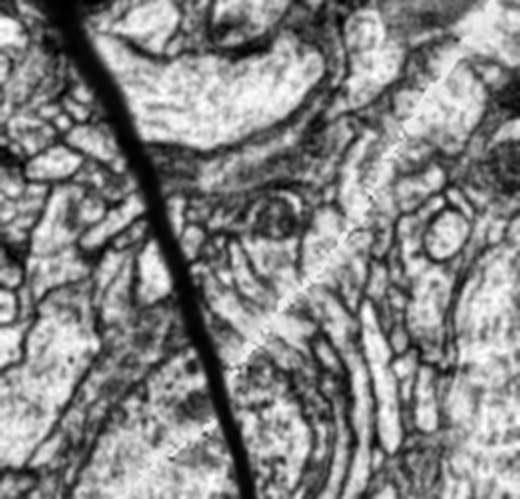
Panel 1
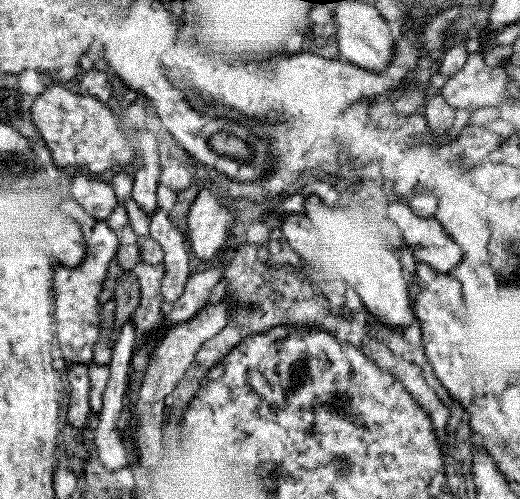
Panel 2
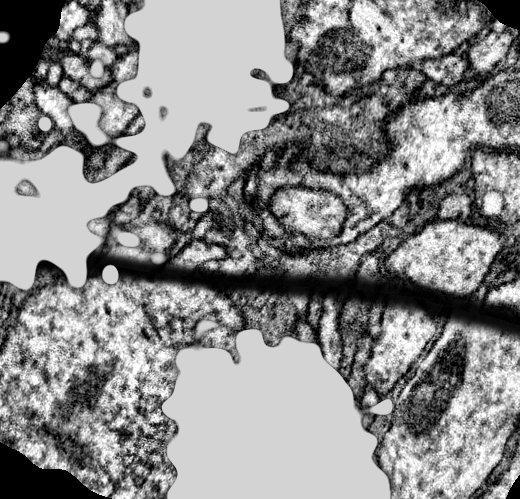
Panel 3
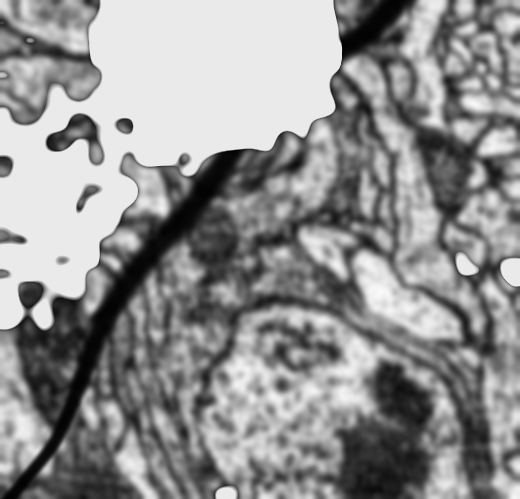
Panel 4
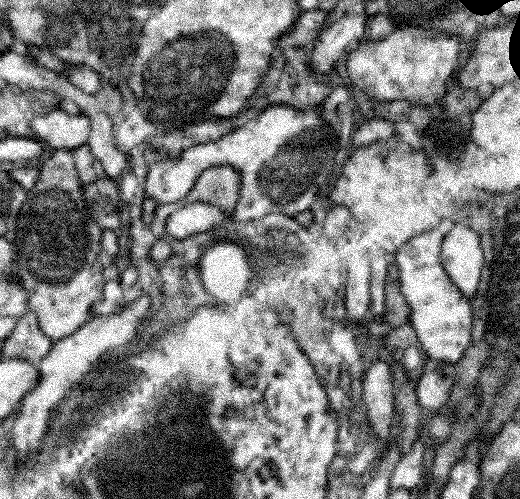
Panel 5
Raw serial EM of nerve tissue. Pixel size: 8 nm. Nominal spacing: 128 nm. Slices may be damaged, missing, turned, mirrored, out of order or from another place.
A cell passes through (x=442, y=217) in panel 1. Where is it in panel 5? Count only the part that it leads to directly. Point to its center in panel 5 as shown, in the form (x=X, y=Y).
(x=462, y=254)

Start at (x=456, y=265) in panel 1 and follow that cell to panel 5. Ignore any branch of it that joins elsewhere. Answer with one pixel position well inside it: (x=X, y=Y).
(x=442, y=315)

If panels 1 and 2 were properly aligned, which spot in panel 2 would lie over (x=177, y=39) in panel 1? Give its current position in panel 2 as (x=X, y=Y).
(x=319, y=23)

